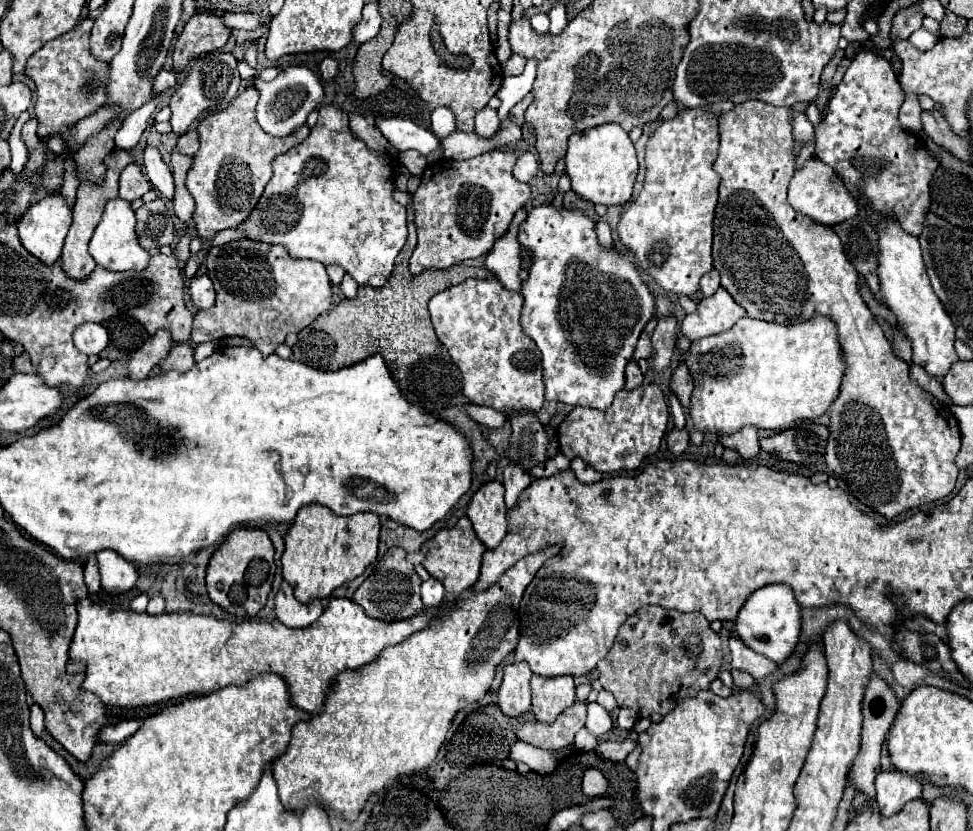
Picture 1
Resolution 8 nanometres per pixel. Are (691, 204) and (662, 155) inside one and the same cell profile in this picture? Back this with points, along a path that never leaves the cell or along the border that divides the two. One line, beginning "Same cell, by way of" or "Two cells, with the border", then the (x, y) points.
Same cell, by way of (679, 190), (672, 184)

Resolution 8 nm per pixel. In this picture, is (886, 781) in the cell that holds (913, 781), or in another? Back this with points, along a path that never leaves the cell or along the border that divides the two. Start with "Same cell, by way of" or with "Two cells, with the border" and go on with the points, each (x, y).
Same cell, by way of (906, 782)

